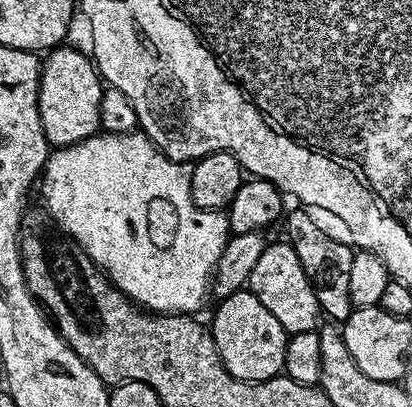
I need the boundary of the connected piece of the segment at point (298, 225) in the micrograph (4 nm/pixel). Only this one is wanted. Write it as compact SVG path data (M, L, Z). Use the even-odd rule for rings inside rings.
M289 209L286 214L286 222L288 218L286 241L294 248L298 260L302 260L302 268L318 296L321 315L333 323L343 324L354 309L350 300L350 260L354 253L353 247L347 241L339 242L334 235L327 234L308 215L311 213L307 209L296 209L300 210Z

